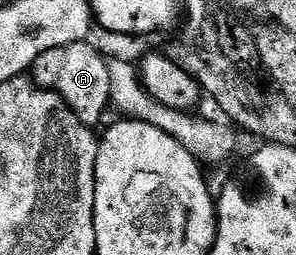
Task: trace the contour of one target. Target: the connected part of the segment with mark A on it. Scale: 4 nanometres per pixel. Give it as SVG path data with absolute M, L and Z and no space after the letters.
M89 41L77 42L76 44L64 44L64 48L52 48L44 52L44 56L40 56L34 62L32 77L38 86L59 94L68 104L68 108L76 112L76 116L85 126L94 128L97 127L97 122L105 116L106 109L108 111L111 109L112 103L110 101L110 62L102 59L101 52L90 45Z

